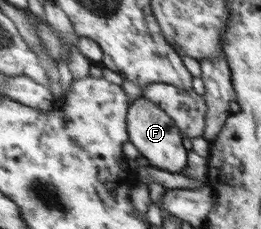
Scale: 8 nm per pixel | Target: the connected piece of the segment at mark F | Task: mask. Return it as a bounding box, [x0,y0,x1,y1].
[127,96,188,174]

